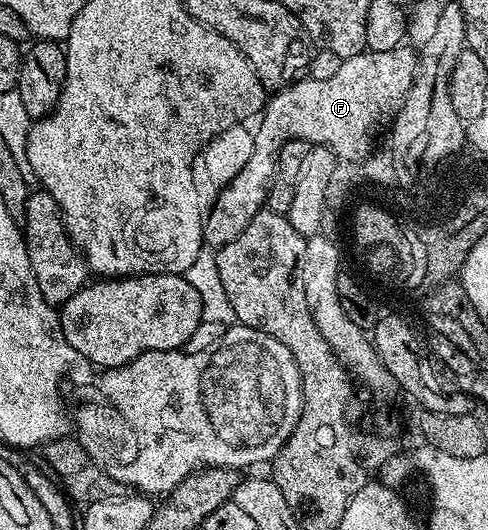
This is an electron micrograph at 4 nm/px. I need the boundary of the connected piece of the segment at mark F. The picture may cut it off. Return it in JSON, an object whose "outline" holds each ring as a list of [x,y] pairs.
{"outline":[[[401,45],[389,51],[369,51],[365,49],[362,54],[355,55],[343,60],[341,68],[333,78],[326,81],[314,80],[311,77],[297,79],[288,87],[281,87],[275,92],[276,95],[267,100],[264,110],[259,116],[260,124],[254,127],[254,149],[250,153],[250,161],[227,185],[219,188],[220,196],[212,207],[212,212],[207,212],[204,219],[204,241],[213,249],[224,247],[227,243],[234,241],[236,237],[254,215],[266,207],[270,185],[274,181],[278,153],[286,141],[301,139],[310,145],[329,147],[337,158],[356,158],[364,154],[364,148],[368,147],[368,128],[372,127],[373,121],[382,117],[382,112],[393,108],[397,100],[404,100],[406,93],[412,88],[412,82],[416,76],[416,65],[418,55],[415,50],[411,51],[408,45]]]}

